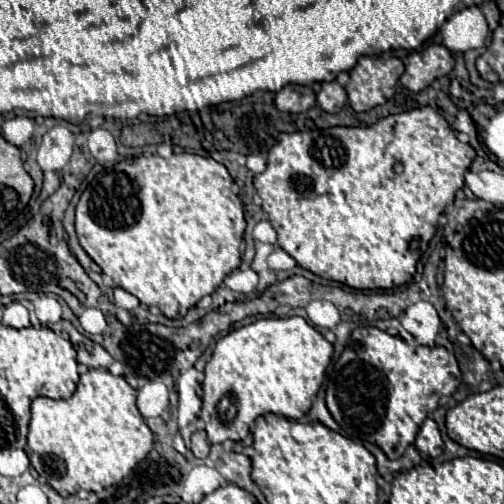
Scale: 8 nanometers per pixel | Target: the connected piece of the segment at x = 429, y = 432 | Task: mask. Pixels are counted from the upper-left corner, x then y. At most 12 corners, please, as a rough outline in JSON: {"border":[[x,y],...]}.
{"border":[[425,419],[415,445],[427,457],[443,453],[443,439],[433,419]]}

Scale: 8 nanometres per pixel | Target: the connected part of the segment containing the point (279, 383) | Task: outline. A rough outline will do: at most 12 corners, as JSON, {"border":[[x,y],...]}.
{"border":[[303,317],[221,337],[205,365],[209,443],[259,415],[301,419],[333,345]]}

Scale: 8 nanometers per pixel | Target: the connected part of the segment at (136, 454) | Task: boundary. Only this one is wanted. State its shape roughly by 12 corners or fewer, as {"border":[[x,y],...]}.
{"border":[[107,369],[33,399],[25,453],[65,497],[153,449],[137,391]]}

